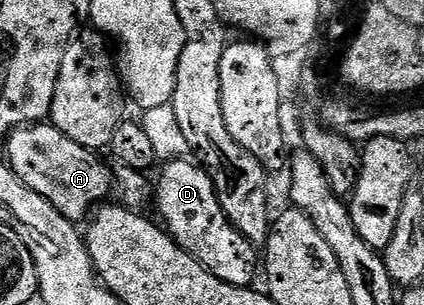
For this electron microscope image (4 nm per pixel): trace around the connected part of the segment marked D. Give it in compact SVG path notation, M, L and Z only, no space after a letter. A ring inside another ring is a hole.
M185 158L166 161L160 170L161 175L155 178L155 210L161 213L160 221L179 248L207 268L211 276L232 286L252 287L253 277L259 274L258 247L251 245L227 220L208 172L196 161Z

